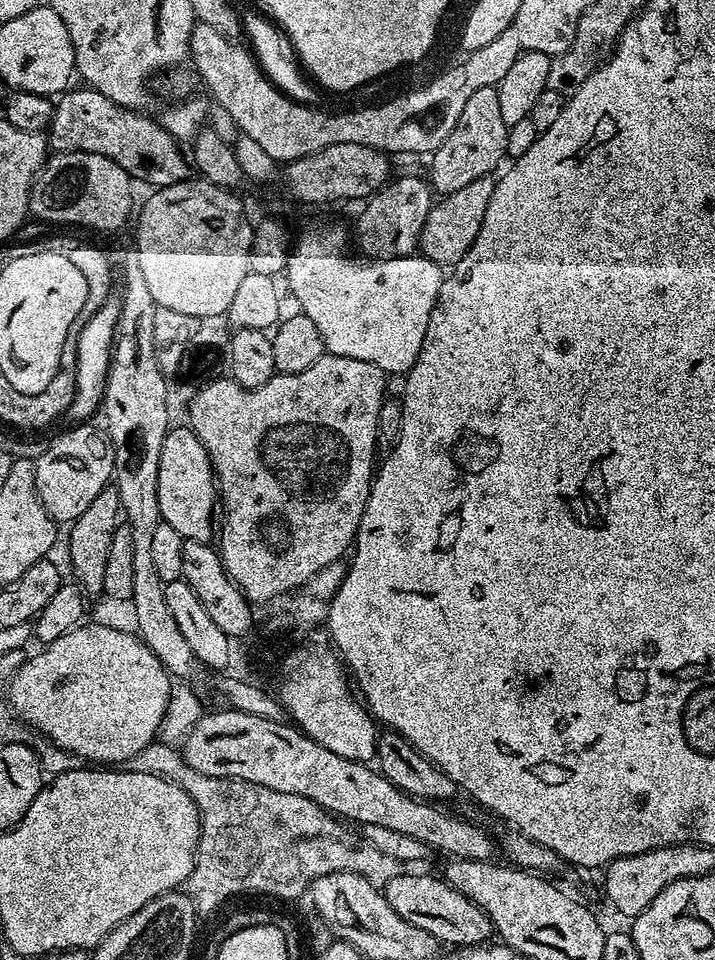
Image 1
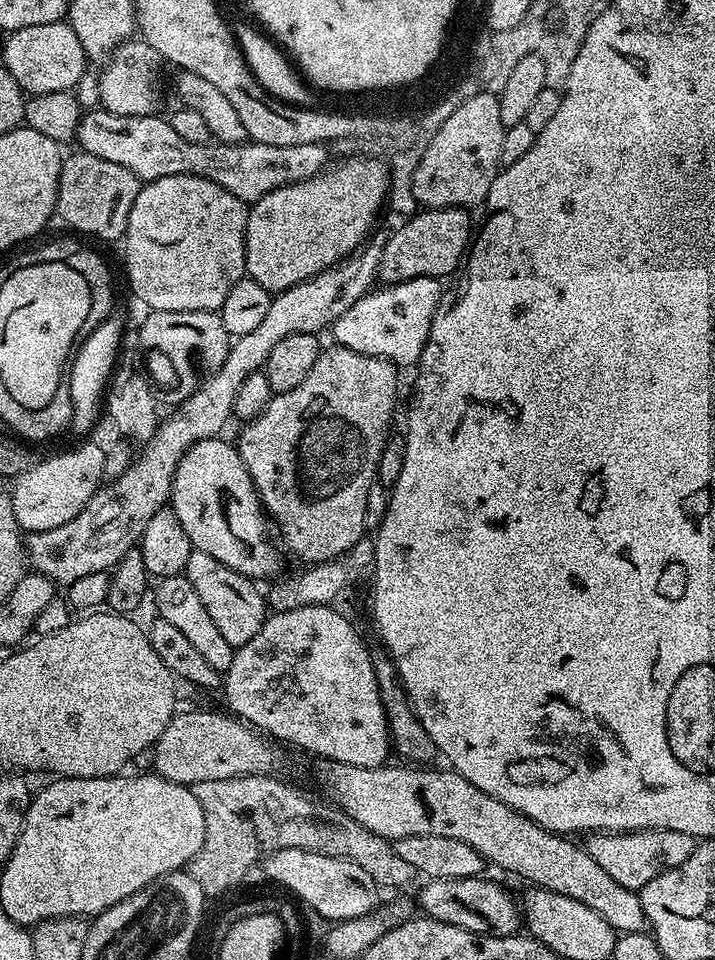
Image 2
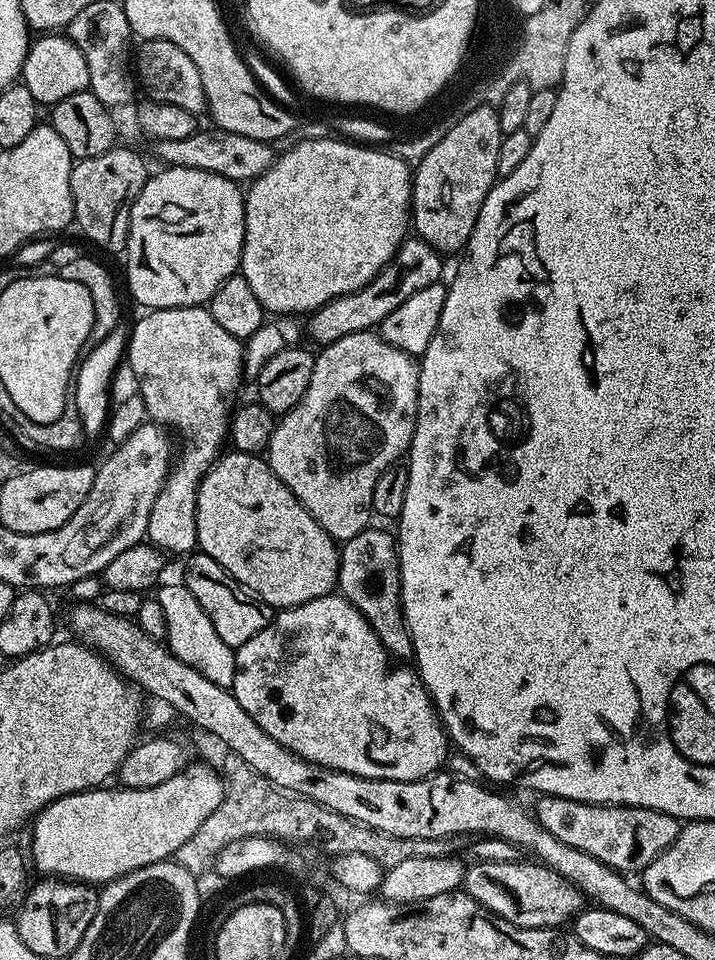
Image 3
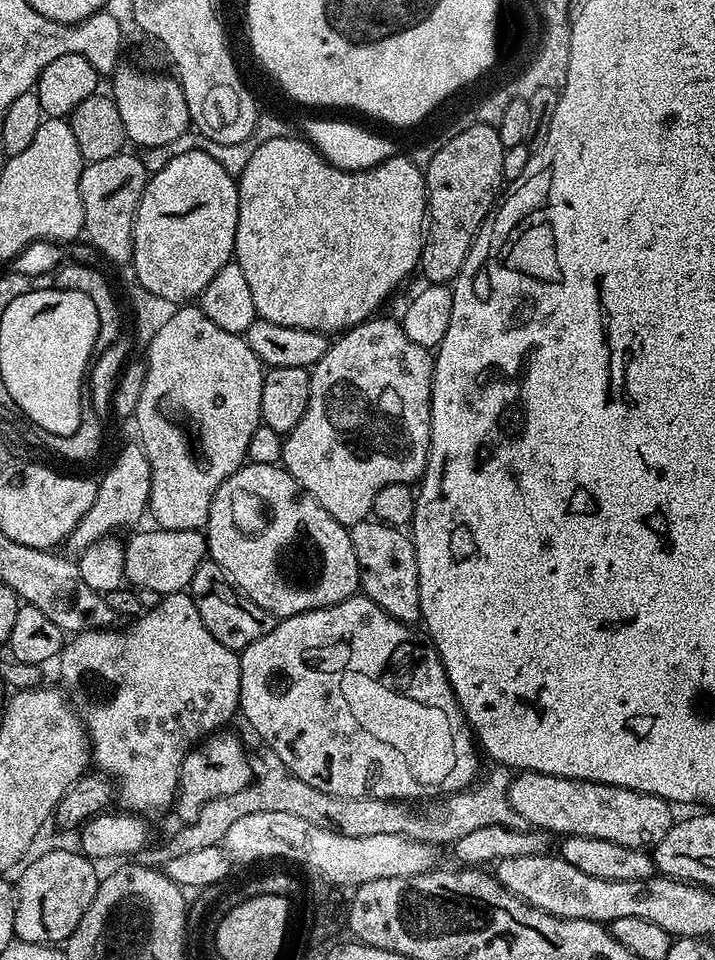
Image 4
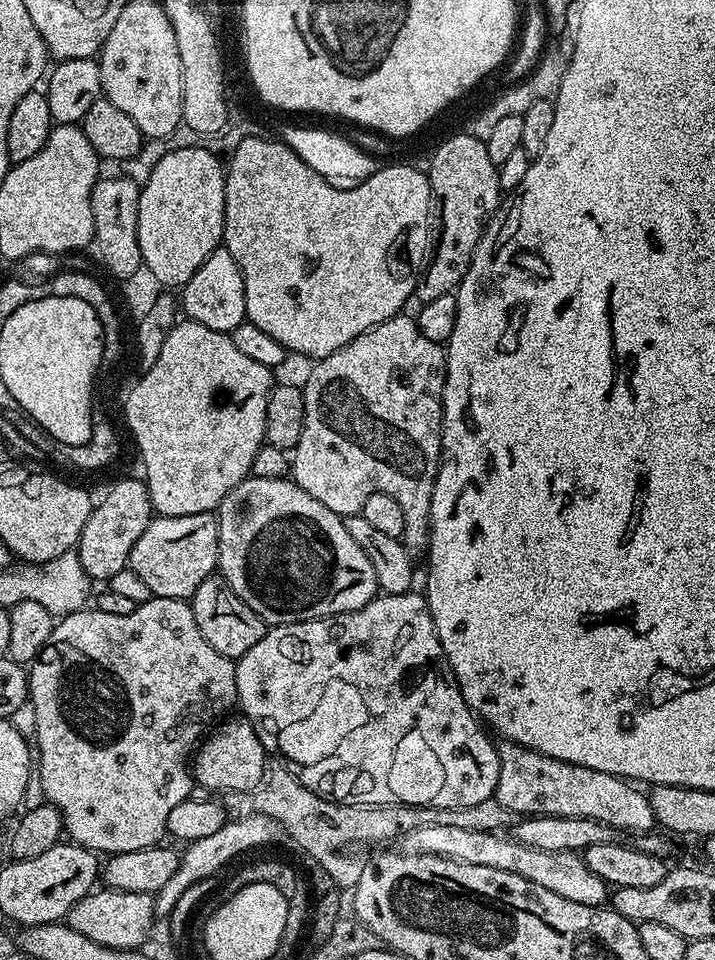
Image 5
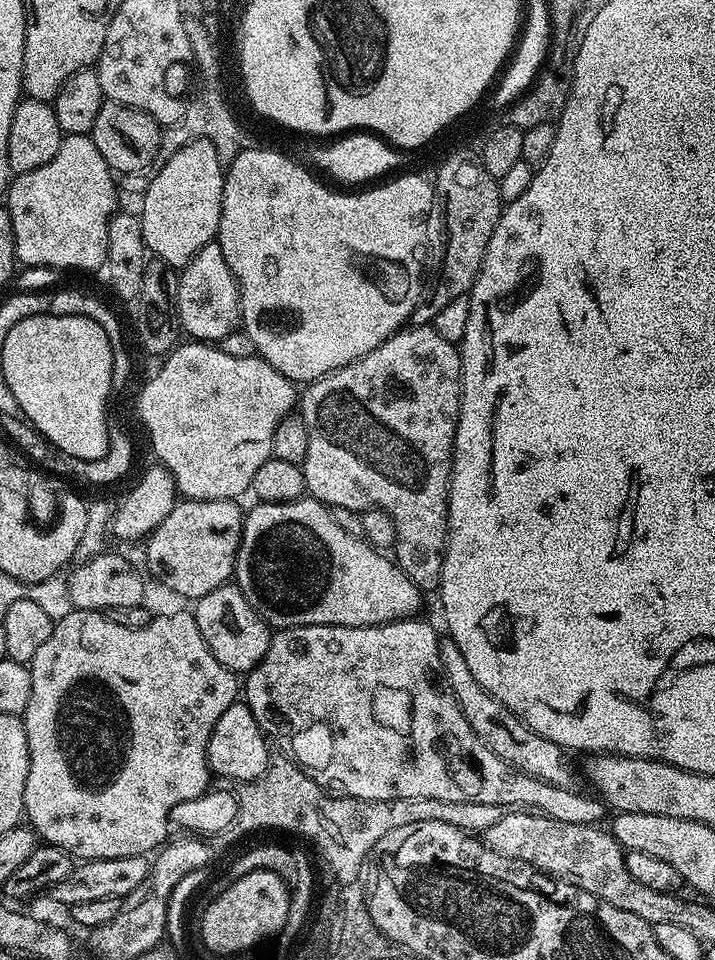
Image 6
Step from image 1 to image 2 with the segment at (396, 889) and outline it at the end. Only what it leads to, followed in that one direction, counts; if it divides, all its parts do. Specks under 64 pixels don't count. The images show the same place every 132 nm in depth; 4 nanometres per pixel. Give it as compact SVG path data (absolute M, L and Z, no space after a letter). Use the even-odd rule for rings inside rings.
M483 875L470 878L446 878L445 880L428 880L420 892L418 908L423 915L438 922L450 922L450 926L472 928L476 919L485 924L493 936L515 936L522 928L522 908L504 888L499 888L492 880L484 880Z

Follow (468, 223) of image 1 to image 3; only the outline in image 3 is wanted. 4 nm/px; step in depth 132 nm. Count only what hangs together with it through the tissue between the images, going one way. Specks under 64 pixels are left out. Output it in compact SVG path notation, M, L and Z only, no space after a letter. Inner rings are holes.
M405 238L400 248L392 256L392 260L384 269L376 275L366 286L362 286L357 292L351 292L345 296L339 296L323 304L311 313L309 324L306 324L306 332L312 335L316 346L333 344L338 338L346 338L346 334L358 334L379 329L386 314L394 314L406 298L418 294L418 290L426 290L426 286L434 286L441 283L440 275L444 272L444 264L441 253L435 252L432 247L419 238Z

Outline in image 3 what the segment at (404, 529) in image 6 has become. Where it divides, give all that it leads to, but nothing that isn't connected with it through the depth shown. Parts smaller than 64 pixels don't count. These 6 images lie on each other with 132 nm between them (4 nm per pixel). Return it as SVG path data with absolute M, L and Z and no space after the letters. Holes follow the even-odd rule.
M375 331L346 334L346 338L338 338L338 342L323 345L315 353L315 357L314 375L310 378L310 386L306 386L306 394L302 394L302 402L298 402L298 406L294 406L277 419L276 429L266 449L266 459L272 467L272 473L291 490L294 498L298 498L300 505L314 517L318 526L322 526L322 530L326 530L326 534L333 540L343 542L354 538L354 534L364 531L366 527L364 515L369 515L374 494L374 482L378 482L378 474L382 474L382 470L386 470L391 464L397 463L412 444L412 435L416 425L420 366L413 357L390 346L390 342L386 342Z

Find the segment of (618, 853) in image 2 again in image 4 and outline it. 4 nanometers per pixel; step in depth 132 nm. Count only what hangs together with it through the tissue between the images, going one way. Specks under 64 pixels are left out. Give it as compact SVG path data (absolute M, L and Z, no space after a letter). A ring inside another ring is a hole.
M520 772L513 776L516 777L512 784L510 780L506 788L508 805L520 815L525 825L545 834L557 832L560 838L602 838L618 846L652 850L662 838L666 838L674 823L673 805L645 792L541 772Z

